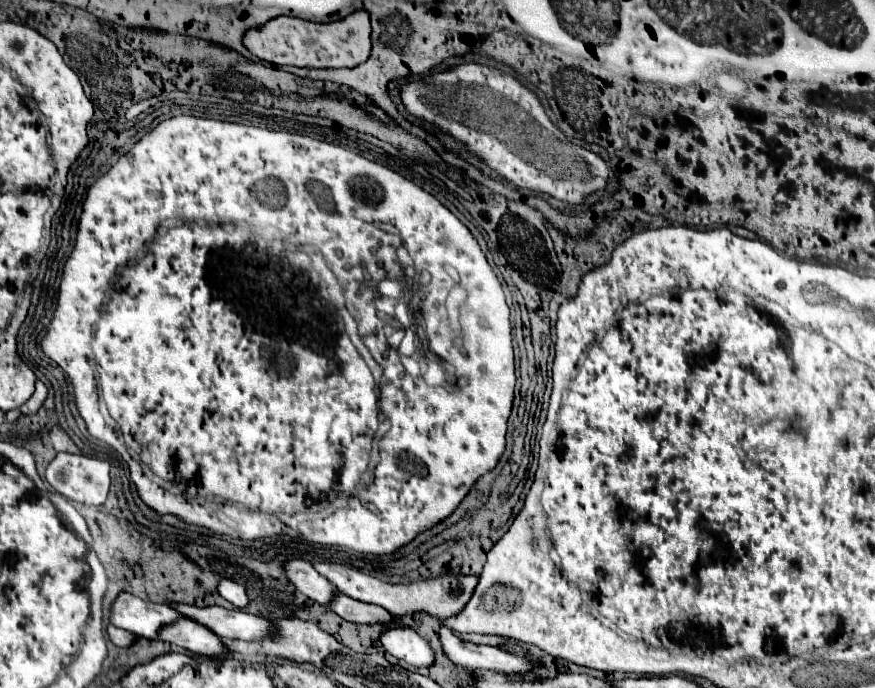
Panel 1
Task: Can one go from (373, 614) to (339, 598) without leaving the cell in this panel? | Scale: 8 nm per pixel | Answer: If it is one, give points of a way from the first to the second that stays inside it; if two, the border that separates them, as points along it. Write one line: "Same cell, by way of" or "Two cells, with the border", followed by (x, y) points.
Same cell, by way of (356, 608)

